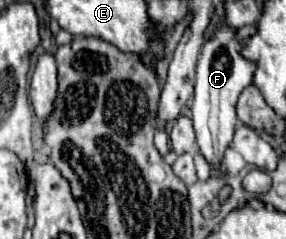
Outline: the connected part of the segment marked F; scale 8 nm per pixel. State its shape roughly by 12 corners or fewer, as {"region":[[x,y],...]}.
{"region":[[225,24],[201,48],[191,118],[219,168],[255,66]]}

